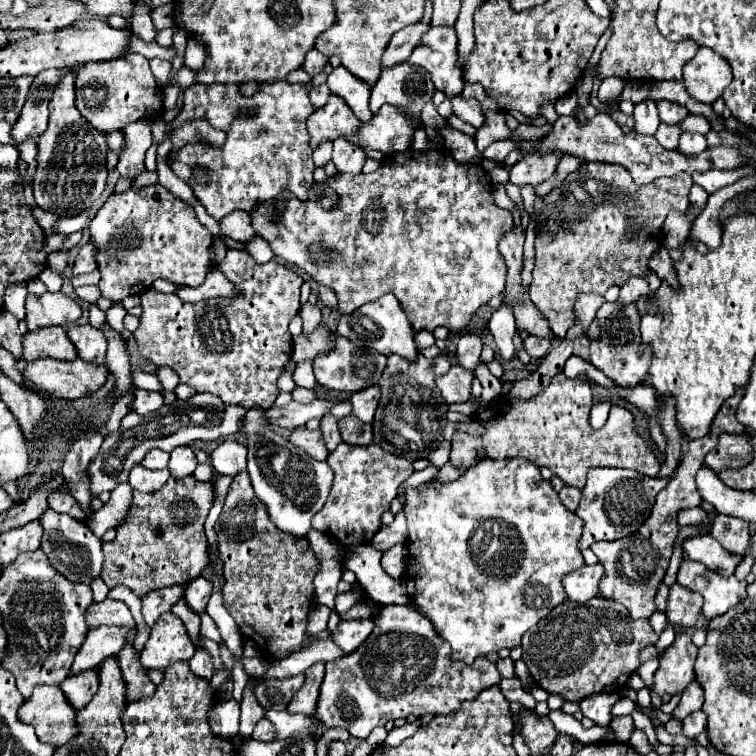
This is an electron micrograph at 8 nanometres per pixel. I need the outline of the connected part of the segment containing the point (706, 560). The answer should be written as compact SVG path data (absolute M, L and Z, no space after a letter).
M711 535L685 539L683 557L689 561L699 561L711 571L717 571L719 575L725 575L725 577L729 577L735 571L737 563L741 561L741 557L729 555Z

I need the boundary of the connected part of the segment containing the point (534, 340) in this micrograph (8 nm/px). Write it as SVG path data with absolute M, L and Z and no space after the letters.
M529 335L525 339L525 351L533 357L533 359L541 359L549 353L549 347L551 347L551 341L549 339L541 339L541 337L535 337L535 335Z

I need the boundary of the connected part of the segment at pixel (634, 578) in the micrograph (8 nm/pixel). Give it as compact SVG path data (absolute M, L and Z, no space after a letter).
M737 387L735 395L729 397L721 405L719 413L715 415L715 419L711 423L709 433L701 439L689 439L687 441L687 453L681 457L681 463L675 471L675 477L657 495L653 511L649 515L649 519L643 523L643 527L637 533L633 533L625 539L597 541L591 547L593 553L599 557L599 563L605 567L605 575L601 577L601 583L599 583L601 595L607 597L607 599L615 599L615 601L623 603L629 609L629 613L633 615L633 619L651 617L653 611L655 611L653 597L657 593L657 587L659 587L665 571L667 571L669 559L673 555L673 543L675 543L675 537L677 537L677 531L679 531L677 511L687 509L687 507L697 507L701 503L701 497L697 495L697 487L695 487L695 473L697 473L699 467L703 467L703 457L717 445L717 437L723 431L725 433L745 433L747 431L735 419L735 411L737 411L737 405L739 405L741 397L743 397L743 387Z

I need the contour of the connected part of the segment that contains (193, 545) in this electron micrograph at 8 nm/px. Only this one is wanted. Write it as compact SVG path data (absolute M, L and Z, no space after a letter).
M193 475L187 477L169 477L163 489L155 493L139 493L133 491L133 503L129 507L129 513L125 521L117 527L117 537L113 543L103 543L103 569L101 579L107 583L107 587L125 585L133 589L137 597L145 595L145 591L161 589L161 587L173 587L173 585L185 585L193 581L201 571L209 565L209 551L207 551L207 539L203 531L203 523L207 519L207 513L213 503L213 489L209 481L197 481Z

